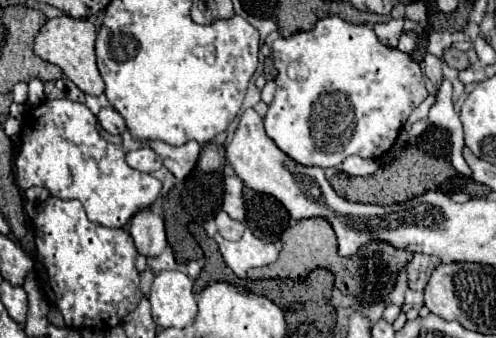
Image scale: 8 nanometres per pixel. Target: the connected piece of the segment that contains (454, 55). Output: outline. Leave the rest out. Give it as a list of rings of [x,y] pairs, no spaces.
[[[446,49],[446,53],[444,53],[444,61],[446,61],[450,67],[458,69],[458,71],[470,67],[470,63],[468,63],[468,55],[466,55],[464,51],[458,51],[458,49]]]

